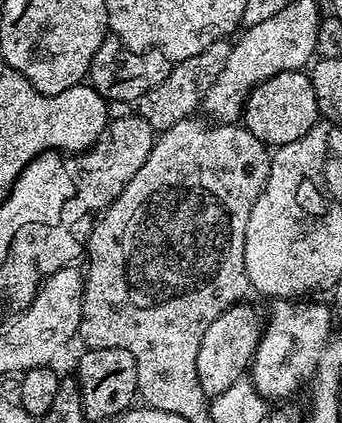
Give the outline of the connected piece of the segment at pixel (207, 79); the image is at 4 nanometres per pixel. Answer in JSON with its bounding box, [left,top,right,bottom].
[136,39,230,133]

